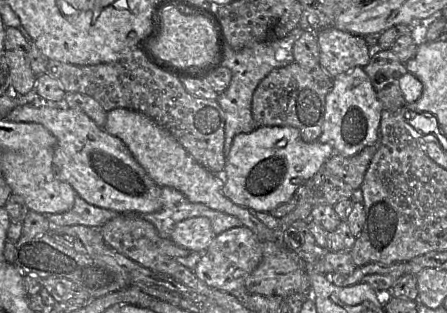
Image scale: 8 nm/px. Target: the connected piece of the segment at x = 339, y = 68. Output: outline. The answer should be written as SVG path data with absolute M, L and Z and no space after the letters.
M333 27L316 32L320 66L336 77L355 67L364 68L370 61L370 45L365 37Z

